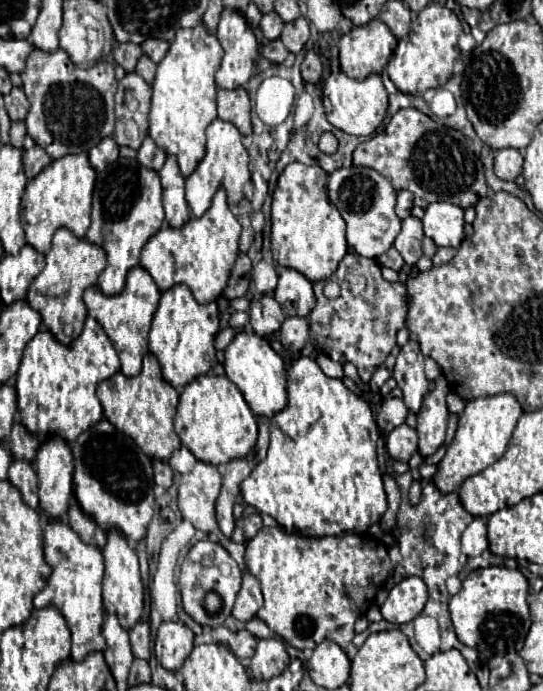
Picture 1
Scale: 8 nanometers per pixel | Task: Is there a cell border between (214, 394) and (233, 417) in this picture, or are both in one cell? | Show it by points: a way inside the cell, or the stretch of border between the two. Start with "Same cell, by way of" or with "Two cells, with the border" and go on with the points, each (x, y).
Same cell, by way of (219, 405), (231, 421)

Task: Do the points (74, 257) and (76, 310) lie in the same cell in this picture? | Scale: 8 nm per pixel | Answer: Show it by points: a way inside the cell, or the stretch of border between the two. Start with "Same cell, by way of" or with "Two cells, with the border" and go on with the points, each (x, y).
Same cell, by way of (75, 284)

